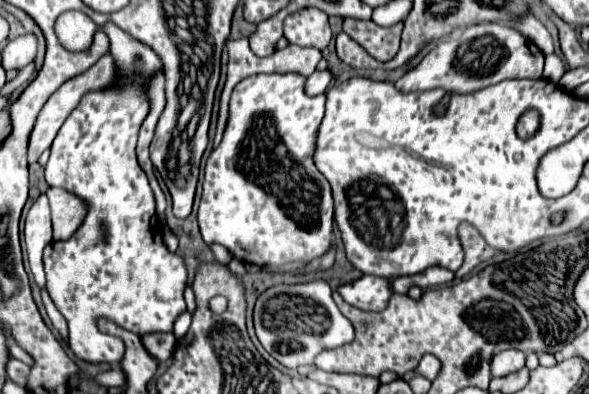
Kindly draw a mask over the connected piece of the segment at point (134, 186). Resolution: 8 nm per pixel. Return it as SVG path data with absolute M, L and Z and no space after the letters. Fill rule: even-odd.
M105 25L105 33L111 39L111 55L115 57L119 67L119 83L113 89L93 91L81 99L81 105L67 117L65 125L59 129L51 145L51 157L45 165L45 179L51 187L67 189L83 201L89 201L89 217L85 217L83 225L67 241L51 241L45 247L43 263L47 275L47 293L51 295L55 307L69 325L71 351L87 363L113 365L121 363L125 355L125 345L121 339L101 335L101 331L95 327L95 321L99 317L107 317L137 335L173 331L175 319L185 311L183 291L187 287L187 277L175 277L175 261L173 255L169 255L167 245L163 243L163 229L159 227L159 219L155 215L155 197L149 187L147 175L139 167L135 155L137 133L149 113L145 81L155 71L161 71L163 65L147 45L135 41L117 25Z

